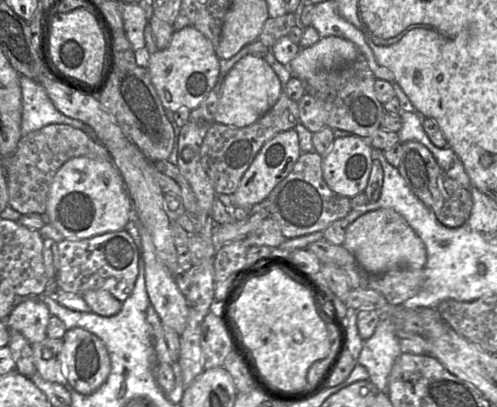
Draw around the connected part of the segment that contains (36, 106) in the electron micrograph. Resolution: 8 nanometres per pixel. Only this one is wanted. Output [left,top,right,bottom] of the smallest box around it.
[20,76,96,139]

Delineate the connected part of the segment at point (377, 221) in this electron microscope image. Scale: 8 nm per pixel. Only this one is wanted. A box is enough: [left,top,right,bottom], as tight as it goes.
[343,209,427,274]

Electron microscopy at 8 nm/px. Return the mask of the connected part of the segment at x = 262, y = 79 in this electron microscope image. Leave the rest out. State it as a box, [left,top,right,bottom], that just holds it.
[214,55,281,128]

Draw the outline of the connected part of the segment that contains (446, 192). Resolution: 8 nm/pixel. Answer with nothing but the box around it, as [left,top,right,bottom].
[397,141,473,228]

